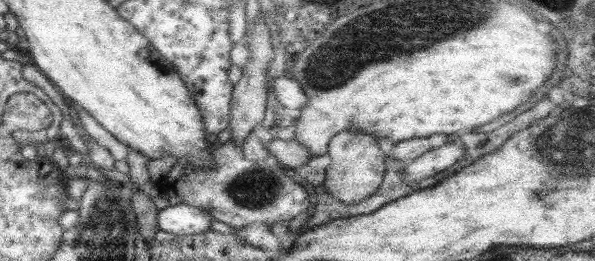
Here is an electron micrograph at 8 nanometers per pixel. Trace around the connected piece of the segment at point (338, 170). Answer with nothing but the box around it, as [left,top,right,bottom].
[324,130,386,205]

